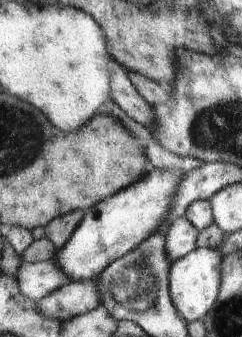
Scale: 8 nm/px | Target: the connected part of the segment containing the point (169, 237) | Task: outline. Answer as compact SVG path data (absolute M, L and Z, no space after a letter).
M185 216L171 222L164 233L167 255L172 262L186 257L198 246L199 231L197 227L192 226L191 222L188 222Z

